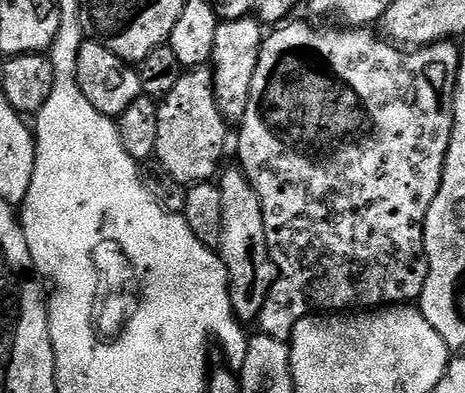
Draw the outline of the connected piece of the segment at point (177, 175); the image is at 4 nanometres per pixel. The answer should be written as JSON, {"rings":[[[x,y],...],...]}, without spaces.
{"rings":[[[210,66],[184,70],[182,77],[159,103],[157,149],[154,158],[179,183],[210,183],[220,174],[219,162],[227,147],[229,124],[219,111]]]}

